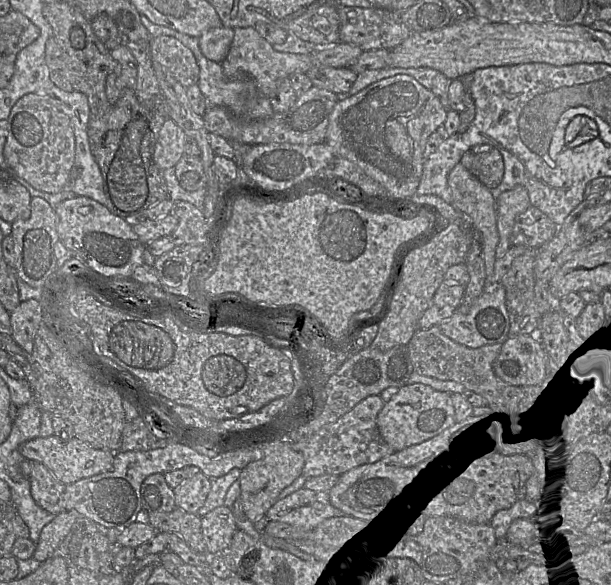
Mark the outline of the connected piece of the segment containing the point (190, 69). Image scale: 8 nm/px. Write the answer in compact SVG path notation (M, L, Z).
M157 36L150 40L152 61L157 61L185 88L198 84L200 67L193 52L171 36Z

